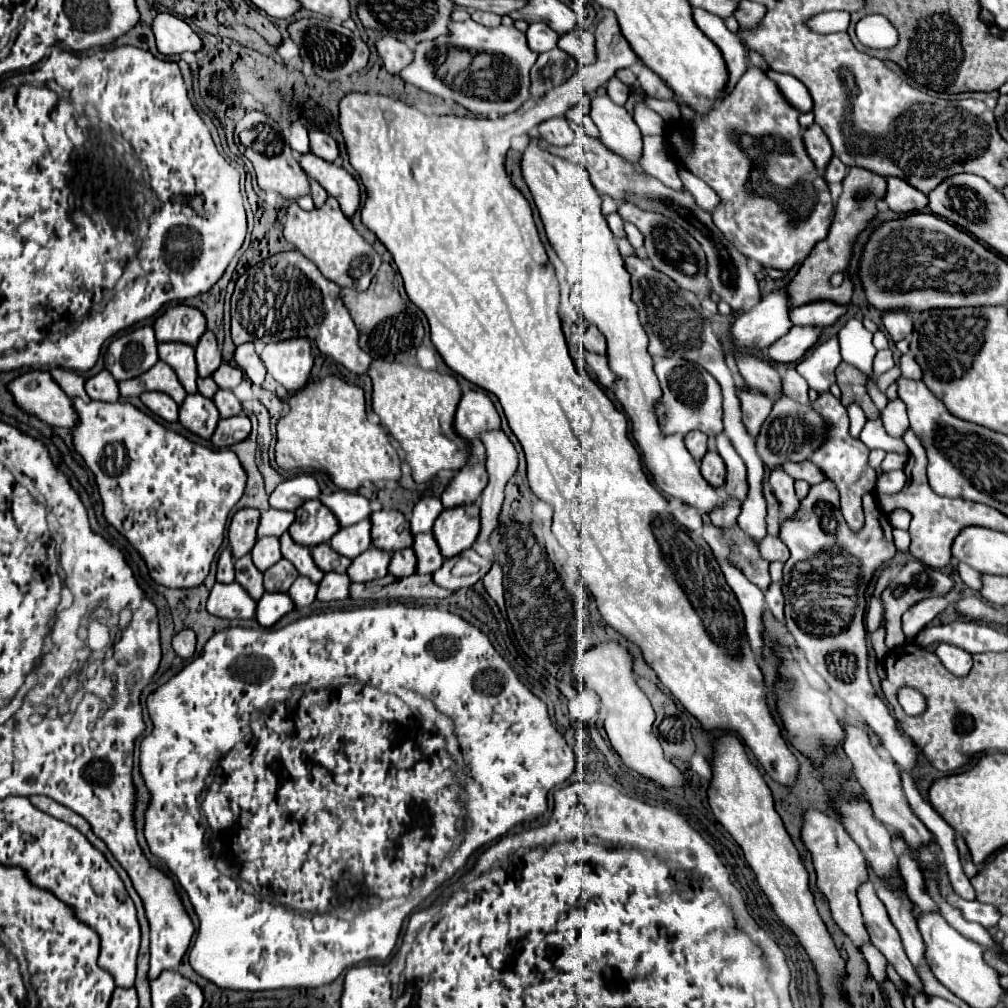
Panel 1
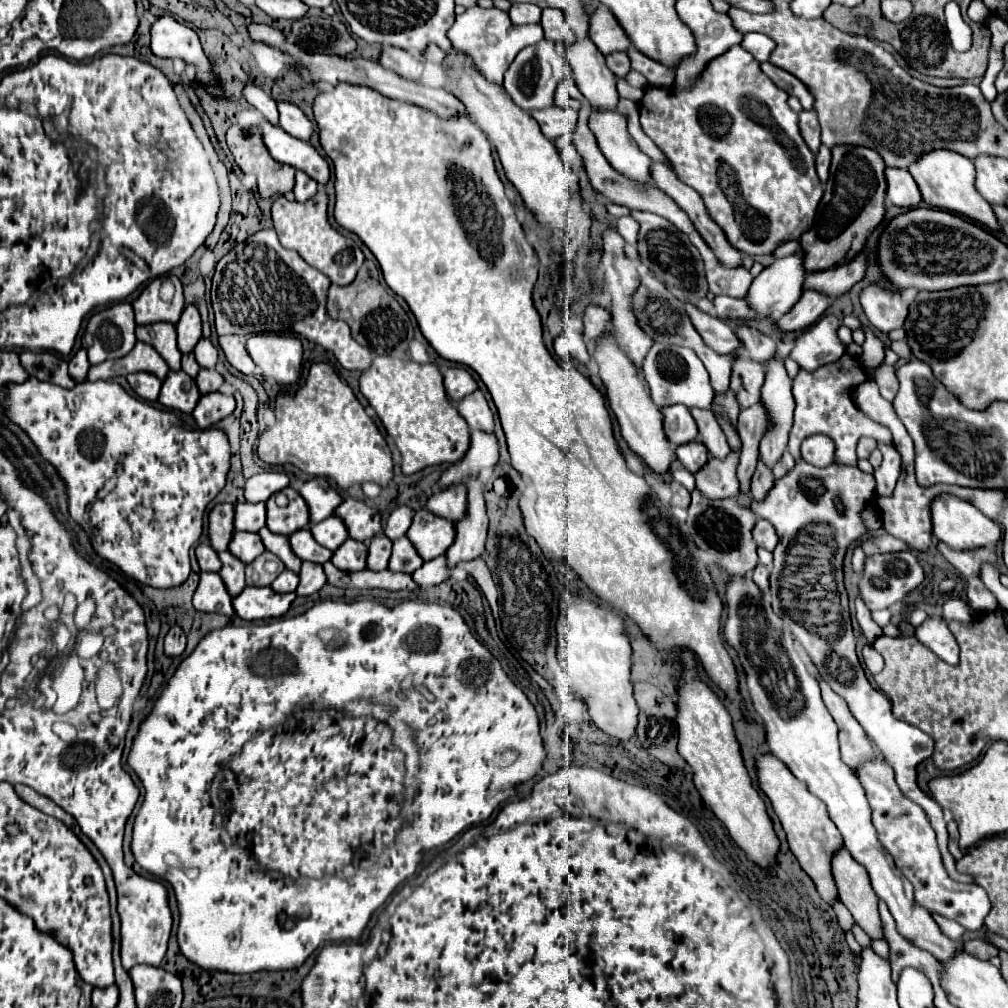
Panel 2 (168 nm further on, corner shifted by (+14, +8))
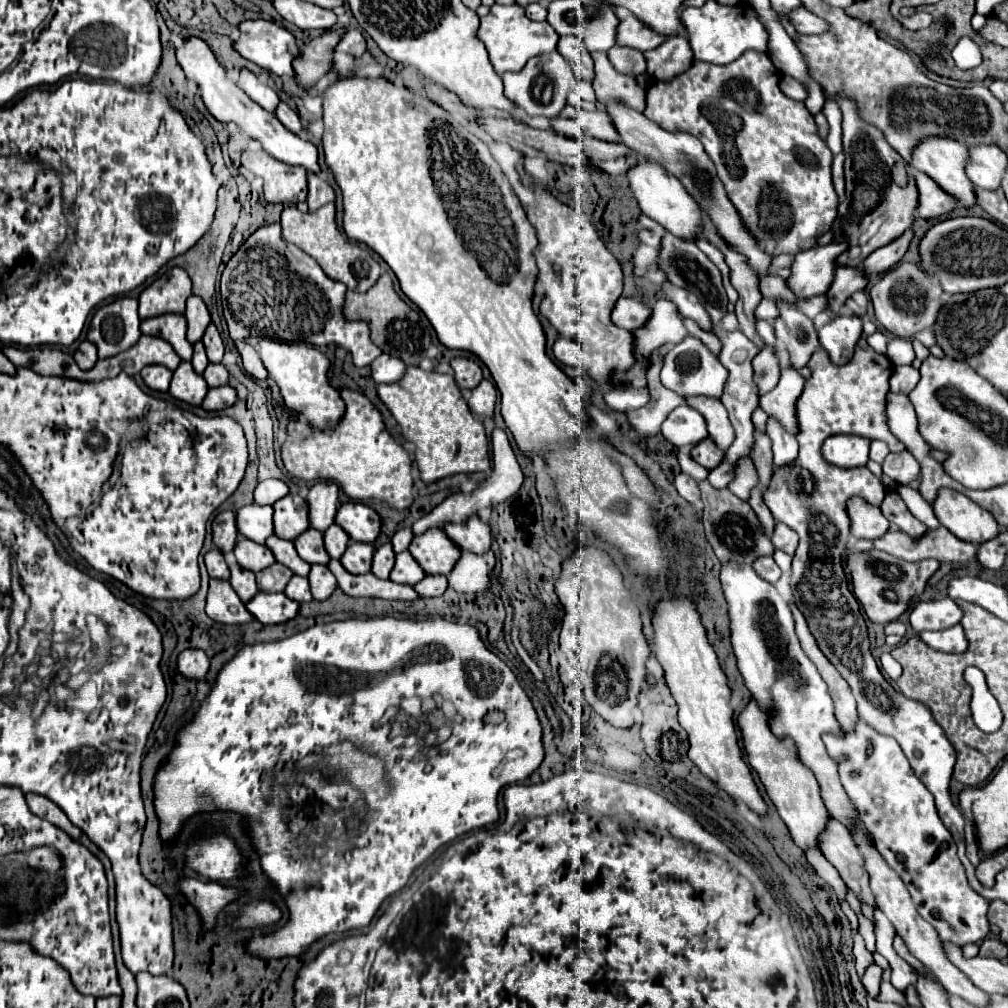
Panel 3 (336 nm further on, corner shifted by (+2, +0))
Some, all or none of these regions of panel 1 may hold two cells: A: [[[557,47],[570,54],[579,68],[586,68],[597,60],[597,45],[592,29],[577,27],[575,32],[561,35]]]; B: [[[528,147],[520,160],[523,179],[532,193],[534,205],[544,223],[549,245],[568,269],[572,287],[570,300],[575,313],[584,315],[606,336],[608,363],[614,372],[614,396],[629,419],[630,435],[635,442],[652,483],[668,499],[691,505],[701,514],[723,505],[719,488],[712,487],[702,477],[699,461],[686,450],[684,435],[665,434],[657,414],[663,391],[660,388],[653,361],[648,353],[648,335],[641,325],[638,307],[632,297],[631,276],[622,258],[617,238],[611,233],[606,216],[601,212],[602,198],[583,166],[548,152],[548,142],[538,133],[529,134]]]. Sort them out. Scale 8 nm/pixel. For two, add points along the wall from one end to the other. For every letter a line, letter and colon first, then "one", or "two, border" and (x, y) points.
A: one
B: one

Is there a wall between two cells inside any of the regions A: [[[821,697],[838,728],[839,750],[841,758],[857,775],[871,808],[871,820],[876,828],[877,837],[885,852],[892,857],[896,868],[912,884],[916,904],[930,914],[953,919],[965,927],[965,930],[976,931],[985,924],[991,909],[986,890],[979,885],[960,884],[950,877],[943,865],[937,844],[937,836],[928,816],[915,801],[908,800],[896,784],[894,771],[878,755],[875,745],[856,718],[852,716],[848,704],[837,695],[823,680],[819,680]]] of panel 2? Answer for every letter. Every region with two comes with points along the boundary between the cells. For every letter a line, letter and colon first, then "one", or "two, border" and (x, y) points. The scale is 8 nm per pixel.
A: two, border (878, 756), (863, 762), (856, 769), (856, 774)

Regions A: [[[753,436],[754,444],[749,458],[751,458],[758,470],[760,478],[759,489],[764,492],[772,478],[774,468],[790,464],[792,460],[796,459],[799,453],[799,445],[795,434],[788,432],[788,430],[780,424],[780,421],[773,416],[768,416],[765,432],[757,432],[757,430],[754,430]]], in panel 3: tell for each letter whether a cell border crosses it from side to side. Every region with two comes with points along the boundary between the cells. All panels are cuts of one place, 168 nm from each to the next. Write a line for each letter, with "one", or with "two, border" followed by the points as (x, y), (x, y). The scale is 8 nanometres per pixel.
A: two, border (765, 431), (771, 441), (772, 461), (775, 466)

